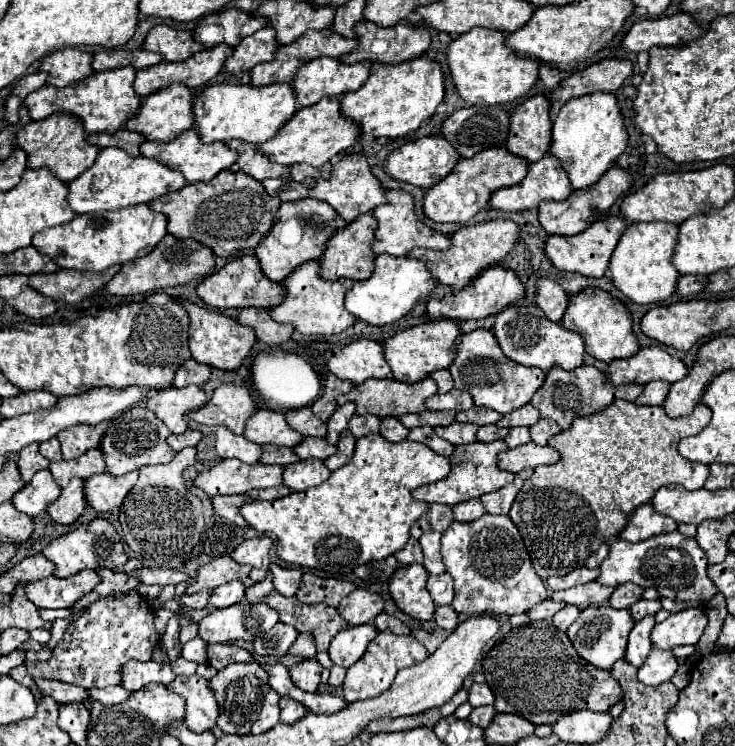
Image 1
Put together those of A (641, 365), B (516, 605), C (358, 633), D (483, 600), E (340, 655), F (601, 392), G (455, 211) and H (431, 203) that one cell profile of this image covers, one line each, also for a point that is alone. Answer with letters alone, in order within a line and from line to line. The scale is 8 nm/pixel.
A
B D
C E
F
G H

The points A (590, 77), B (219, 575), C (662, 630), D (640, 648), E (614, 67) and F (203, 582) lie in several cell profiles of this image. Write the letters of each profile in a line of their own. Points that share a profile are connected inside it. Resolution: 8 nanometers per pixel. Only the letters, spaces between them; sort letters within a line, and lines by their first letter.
A E
B F
C
D

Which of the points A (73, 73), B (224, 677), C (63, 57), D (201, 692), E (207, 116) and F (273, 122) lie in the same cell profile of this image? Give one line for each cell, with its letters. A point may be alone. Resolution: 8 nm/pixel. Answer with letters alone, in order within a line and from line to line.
A C
B
D
E F

